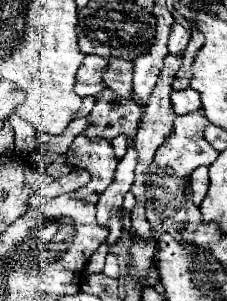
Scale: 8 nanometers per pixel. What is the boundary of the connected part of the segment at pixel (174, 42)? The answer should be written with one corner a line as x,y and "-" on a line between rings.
174,22
172,24
172,32
170,32
170,42
168,42
168,50
184,50
186,48
186,44
188,44
188,40
190,40
190,32
186,32
186,28
184,26
180,26
178,22

